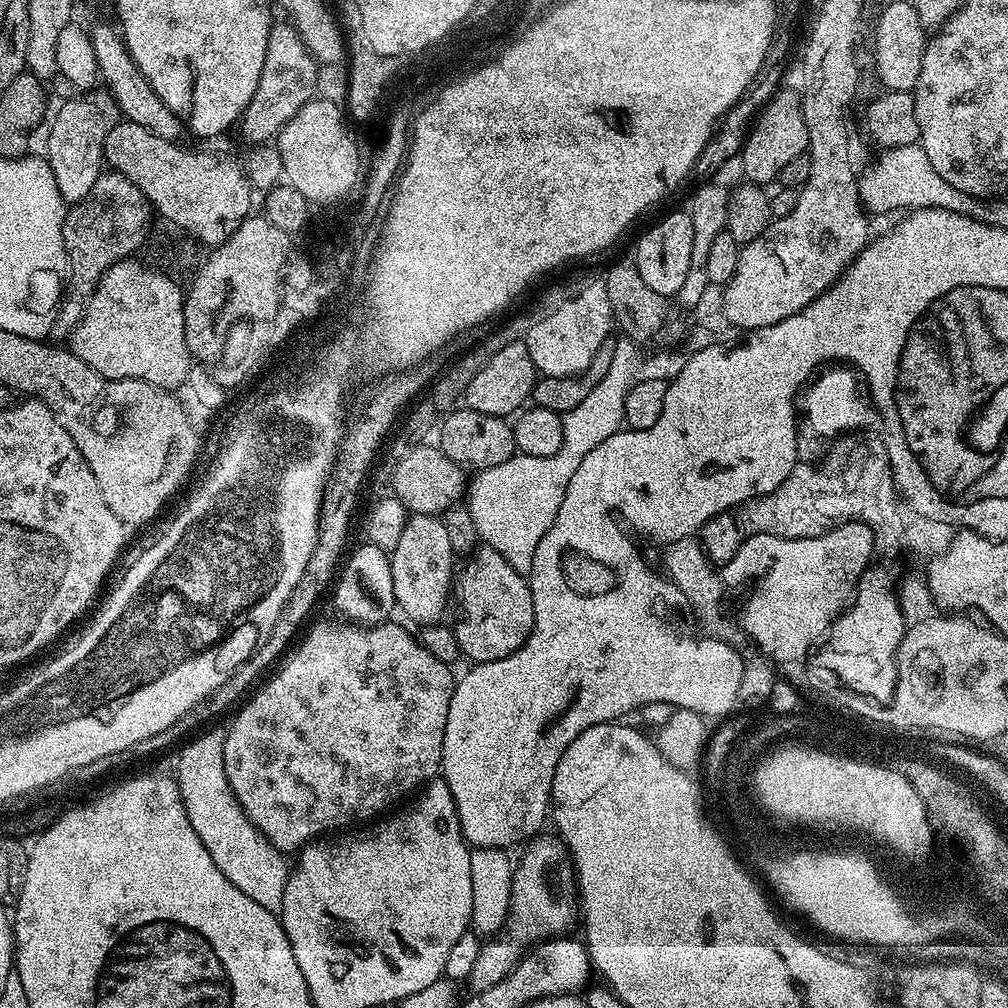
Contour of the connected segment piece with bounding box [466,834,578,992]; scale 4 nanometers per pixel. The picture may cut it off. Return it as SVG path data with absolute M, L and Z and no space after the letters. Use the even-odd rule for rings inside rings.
M537 834L523 845L520 860L515 861L512 869L512 893L506 927L502 934L489 942L481 943L480 953L474 961L474 970L470 970L466 981L472 992L490 990L506 974L516 967L520 957L533 942L545 938L560 938L578 924L578 889L576 870L572 866L572 857L559 835L544 836Z

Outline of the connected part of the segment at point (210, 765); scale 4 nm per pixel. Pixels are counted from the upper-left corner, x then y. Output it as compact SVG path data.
M203 732L192 738L197 740L189 739L179 749L180 757L176 760L176 772L174 771L174 779L180 788L180 797L190 818L190 826L194 826L194 834L202 838L202 846L210 850L214 866L218 866L218 870L222 870L222 874L226 874L226 878L230 878L230 882L234 882L234 886L238 886L238 890L246 894L246 898L258 902L258 906L266 910L279 913L290 871L289 861L287 864L284 861L287 860L285 853L279 852L252 825L250 818L234 798L224 765L224 732Z

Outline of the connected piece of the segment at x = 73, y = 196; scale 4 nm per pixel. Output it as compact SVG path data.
M88 90L76 94L73 100L68 100L56 112L56 117L47 125L48 152L46 159L50 170L54 170L54 178L58 182L58 190L62 194L65 205L78 203L98 182L104 162L104 139L122 117L120 107L112 95L106 90Z

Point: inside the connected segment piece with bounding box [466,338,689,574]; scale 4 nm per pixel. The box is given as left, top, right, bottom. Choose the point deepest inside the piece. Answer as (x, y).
(513, 505)

